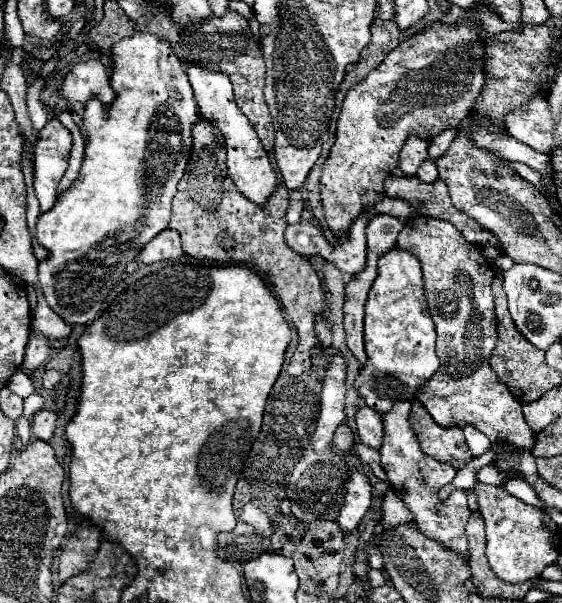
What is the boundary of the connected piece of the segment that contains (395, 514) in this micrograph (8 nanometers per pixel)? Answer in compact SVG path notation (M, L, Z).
M388 489L384 493L384 517L382 517L382 527L392 527L392 525L398 525L398 523L408 523L412 521L412 513L408 511L408 507L404 505L402 497L394 491L394 489Z

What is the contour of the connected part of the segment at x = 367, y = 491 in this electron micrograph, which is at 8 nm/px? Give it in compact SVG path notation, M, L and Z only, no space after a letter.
M350 471L346 481L346 495L342 499L342 507L338 513L336 523L344 533L352 533L364 513L368 511L372 501L372 483L366 473L362 471Z

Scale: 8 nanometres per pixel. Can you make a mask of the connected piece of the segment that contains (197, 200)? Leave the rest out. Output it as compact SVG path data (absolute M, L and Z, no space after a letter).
M198 121L194 127L192 161L178 183L178 193L172 201L170 227L180 233L182 249L188 257L218 265L240 263L258 267L254 271L264 273L262 277L268 279L266 285L276 293L282 309L298 329L298 349L288 365L288 373L296 377L310 369L310 349L318 345L314 317L324 313L326 293L310 261L294 253L284 241L284 231L288 227L284 217L288 205L290 193L282 183L278 183L272 201L268 201L268 209L260 209L258 205L252 205L252 201L240 197L240 191L232 185L224 165L224 141L220 141L220 133L216 133L212 125Z

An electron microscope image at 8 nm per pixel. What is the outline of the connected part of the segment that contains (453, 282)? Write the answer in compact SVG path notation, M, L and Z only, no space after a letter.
M432 217L408 219L396 241L398 249L410 251L422 265L428 311L436 325L436 355L440 369L422 383L416 399L426 407L440 427L472 425L492 443L532 449L536 435L522 415L522 405L508 393L490 369L490 353L496 345L496 317L492 297L492 265L468 243L452 223Z

